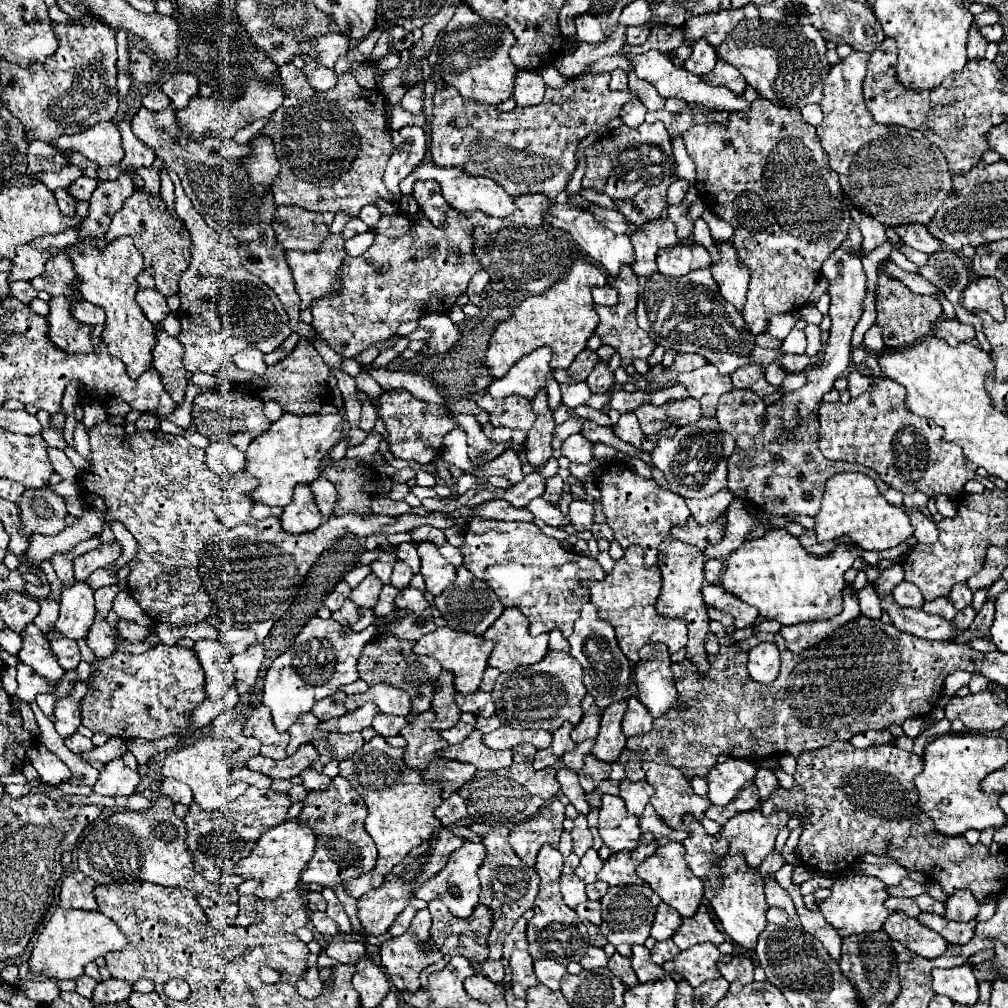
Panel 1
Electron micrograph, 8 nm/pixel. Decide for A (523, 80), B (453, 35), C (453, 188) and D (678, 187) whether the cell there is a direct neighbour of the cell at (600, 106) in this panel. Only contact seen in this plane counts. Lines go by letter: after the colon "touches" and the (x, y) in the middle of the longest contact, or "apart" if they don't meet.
A: touches (537, 103)
B: touches (469, 97)
C: touches (461, 167)
D: apart

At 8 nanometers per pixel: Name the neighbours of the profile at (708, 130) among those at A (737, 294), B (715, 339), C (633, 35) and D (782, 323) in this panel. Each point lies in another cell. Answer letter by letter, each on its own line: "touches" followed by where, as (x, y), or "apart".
A: touches (749, 273)
B: touches (747, 325)
C: apart
D: touches (777, 313)

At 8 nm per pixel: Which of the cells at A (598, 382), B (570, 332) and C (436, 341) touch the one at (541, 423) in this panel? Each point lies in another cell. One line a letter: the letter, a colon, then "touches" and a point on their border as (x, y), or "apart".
A: apart
B: apart
C: apart

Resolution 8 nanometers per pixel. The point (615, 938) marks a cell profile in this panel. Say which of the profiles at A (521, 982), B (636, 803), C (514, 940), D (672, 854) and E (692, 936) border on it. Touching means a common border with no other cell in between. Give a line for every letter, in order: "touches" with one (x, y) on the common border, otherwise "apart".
A: apart
B: apart
C: apart
D: touches (654, 891)
E: apart

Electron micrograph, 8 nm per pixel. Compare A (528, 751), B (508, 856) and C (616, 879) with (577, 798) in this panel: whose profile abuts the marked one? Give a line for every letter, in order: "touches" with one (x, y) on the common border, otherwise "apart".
A: touches (557, 780)
B: apart
C: apart

